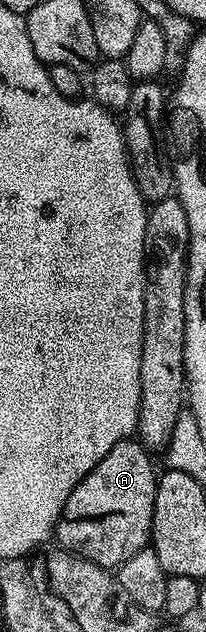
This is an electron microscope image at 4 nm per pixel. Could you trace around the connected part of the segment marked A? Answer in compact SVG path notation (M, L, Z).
M128 438L117 442L117 446L81 478L59 514L58 547L108 570L118 569L125 558L133 558L137 550L148 547L157 471L147 456L150 456L148 449L138 439Z

